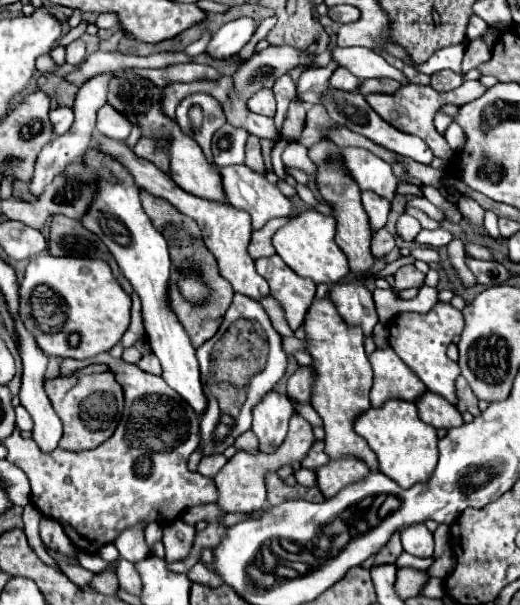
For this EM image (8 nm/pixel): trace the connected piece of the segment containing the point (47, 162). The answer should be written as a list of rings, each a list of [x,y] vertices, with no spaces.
[[[112,73],[96,75],[80,87],[80,91],[76,95],[76,103],[74,103],[74,123],[72,123],[70,131],[66,131],[66,135],[60,135],[58,139],[52,139],[40,151],[40,155],[36,159],[34,173],[32,173],[32,179],[28,183],[28,191],[32,195],[40,195],[44,191],[44,187],[54,179],[54,175],[58,175],[58,171],[62,171],[62,167],[66,167],[66,163],[72,163],[74,159],[82,159],[84,153],[90,149],[90,135],[94,131],[94,115],[96,115],[98,107],[102,107],[106,103],[106,83],[110,79],[112,79]]]

